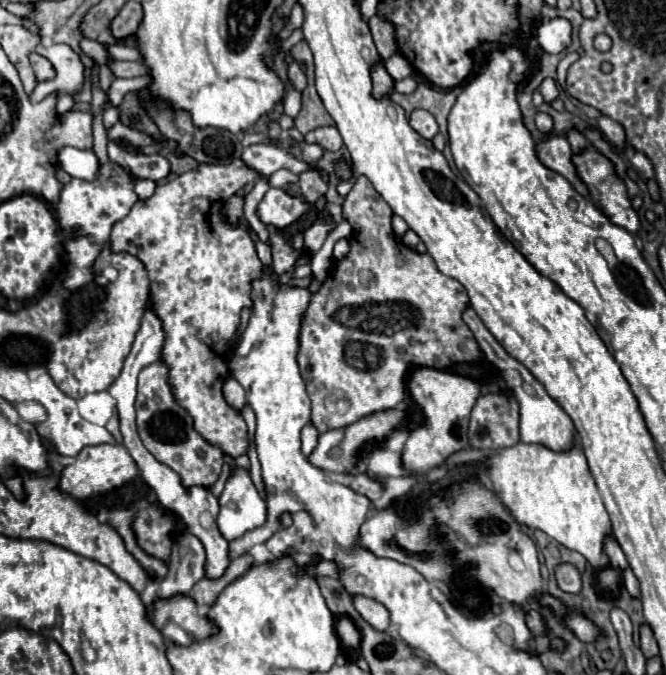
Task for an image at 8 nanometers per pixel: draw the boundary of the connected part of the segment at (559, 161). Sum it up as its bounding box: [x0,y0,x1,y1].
[536,135,588,195]

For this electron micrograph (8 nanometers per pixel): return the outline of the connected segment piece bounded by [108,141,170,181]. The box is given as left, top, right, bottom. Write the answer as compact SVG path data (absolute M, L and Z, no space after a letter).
M116 141L108 143L108 159L122 165L134 179L160 181L170 173L170 161L164 155L132 155L124 151Z

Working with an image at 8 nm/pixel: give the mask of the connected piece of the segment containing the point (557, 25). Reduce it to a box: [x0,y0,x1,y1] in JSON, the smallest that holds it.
[538,19,572,53]

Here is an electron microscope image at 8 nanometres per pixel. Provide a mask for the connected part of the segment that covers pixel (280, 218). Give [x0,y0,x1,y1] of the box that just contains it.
[258,187,310,229]

